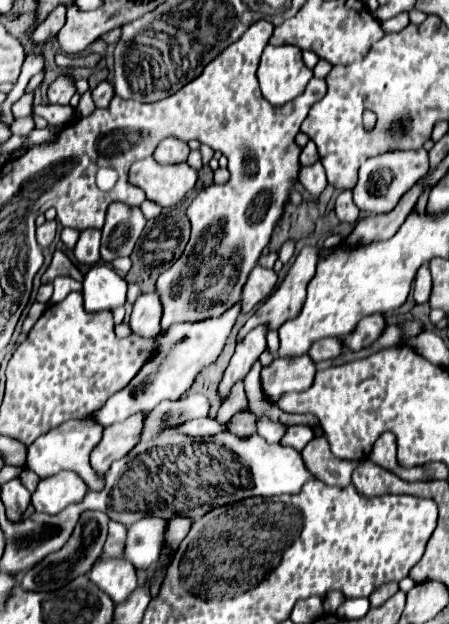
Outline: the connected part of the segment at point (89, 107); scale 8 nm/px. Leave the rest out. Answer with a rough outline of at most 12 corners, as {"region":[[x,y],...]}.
{"region":[[90,90],[80,96],[76,116],[90,116],[94,112]]}

